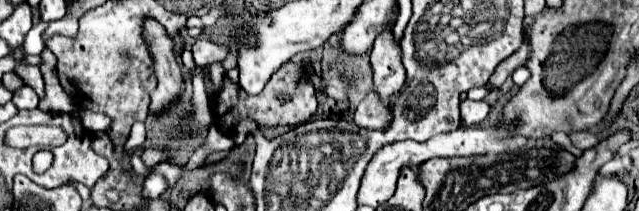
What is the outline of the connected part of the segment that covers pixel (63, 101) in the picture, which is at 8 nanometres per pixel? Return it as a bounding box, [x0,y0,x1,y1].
[38,47,74,113]

